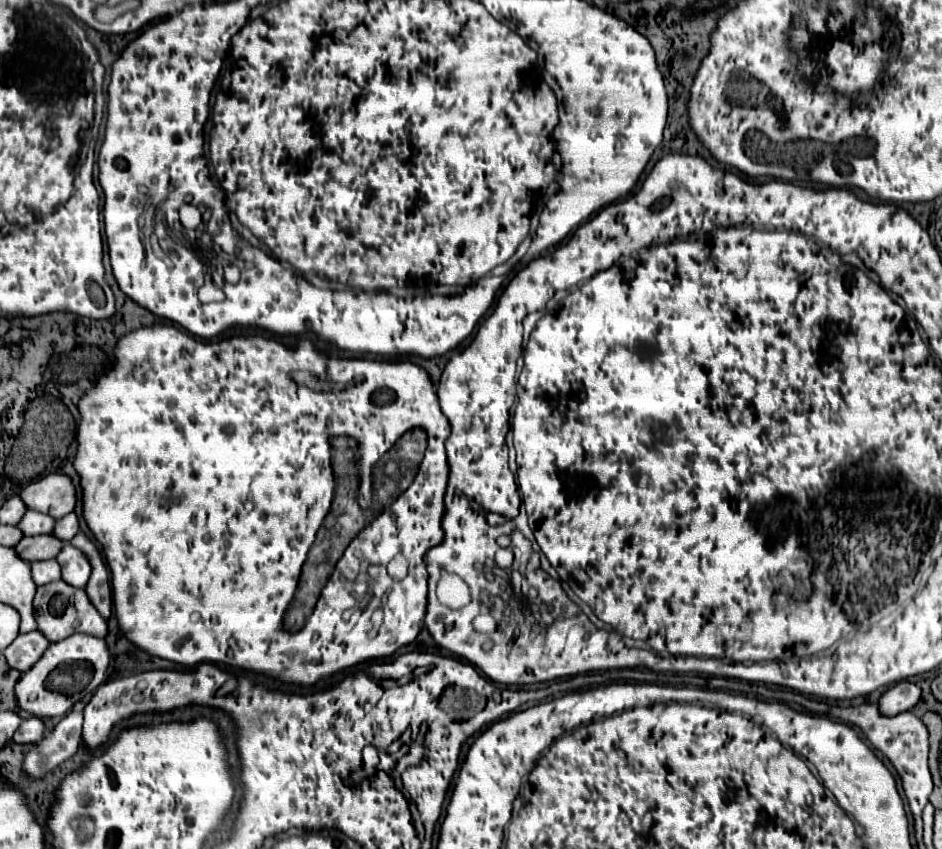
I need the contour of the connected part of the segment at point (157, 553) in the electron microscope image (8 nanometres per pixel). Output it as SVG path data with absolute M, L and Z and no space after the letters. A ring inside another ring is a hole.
M158 324L158 326L150 326L150 328L140 328L140 330L134 330L134 332L130 332L130 334L124 334L124 336L122 336L122 338L120 338L120 340L118 340L118 346L116 346L116 350L114 350L114 366L112 366L112 370L110 370L110 372L108 372L108 374L104 374L104 376L102 376L102 378L100 378L100 380L98 380L98 384L96 384L96 386L94 386L94 388L90 388L90 390L86 390L86 394L84 394L84 396L82 396L82 398L80 398L80 404L78 404L78 408L80 408L80 416L82 416L82 420L80 420L80 426L78 426L78 454L76 454L76 460L74 460L74 468L76 468L76 472L78 472L78 474L80 474L80 478L82 478L82 480L80 480L80 484L82 484L82 492L84 492L84 518L86 518L86 524L88 524L88 528L90 528L90 530L92 530L92 532L94 532L94 536L96 536L96 540L98 540L98 542L100 542L100 544L102 544L102 546L104 546L104 556L106 556L106 560L108 560L108 566L110 566L110 572L112 572L112 590L114 590L114 608L116 608L116 618L118 618L118 624L120 624L120 628L122 628L122 632L124 632L124 634L126 634L126 638L128 638L128 640L130 640L130 642L134 642L134 644L136 644L136 646L138 646L138 648L142 648L142 650L144 650L144 652L148 652L148 654L152 654L152 656L158 656L158 658L166 658L166 660L172 660L172 662L180 662L180 664L184 664L184 666L188 666L188 668L192 668L192 666L196 666L196 664L200 664L200 662L214 662L214 664L230 664L230 666L236 666L236 668L244 668L244 670L254 670L254 672L264 672L264 674L268 674L268 676L274 676L274 678L280 678L280 680L282 680L282 682L294 682L294 684L302 684L302 686L312 686L312 684L316 684L316 682L318 682L318 680L320 680L320 678L328 678L328 676L332 676L332 674L334 674L334 672L338 672L338 670L344 670L344 668L348 668L348 666L354 666L354 664L358 664L358 662L368 662L368 660L376 660L376 658L386 658L386 656L390 656L390 654L394 654L394 652L396 652L396 650L398 650L398 648L400 648L400 646L404 646L404 644L410 644L410 642L412 642L412 640L414 640L414 638L416 638L416 636L418 636L418 630L420 630L420 628L418 628L418 622L422 622L422 618L424 618L424 610L426 610L426 594L428 594L428 586L426 586L426 578L428 578L428 574L426 574L426 564L424 564L424 554L426 554L426 552L428 552L428 550L430 550L430 548L432 548L432 546L436 546L436 544L440 544L440 542L442 542L442 536L444 536L444 534L442 534L442 528L440 528L440 518L442 518L442 514L444 514L444 504L442 504L442 498L444 498L444 490L446 490L446 480L448 480L448 462L446 462L446 452L444 452L444 440L446 440L446 438L448 438L448 434L450 434L450 424L448 424L448 420L446 420L446 416L444 416L444 414L442 414L442 412L440 412L440 408L438 408L438 400L436 400L436 394L434 394L434 388L432 388L432 384L430 384L430 380L428 380L428 374L426 374L426 372L424 372L424 370L420 370L420 368L418 368L418 366L414 366L414 364L410 364L410 362L396 362L396 364L392 364L392 362L378 362L378 360L338 360L338 358L328 358L328 356L326 356L326 354L322 354L322 352L318 352L318 350L316 350L316 348L314 348L314 344L312 344L312 342L310 342L310 340L302 340L302 342L298 342L298 344L296 344L296 348L288 348L288 346L286 346L286 344L282 344L282 342L276 342L276 340L266 340L266 338L262 338L262 336L244 336L244 338L236 338L236 336L234 336L234 338L226 338L226 340L220 340L220 342L206 342L206 340L194 340L194 338L192 338L192 336L188 336L188 334L186 334L186 332L182 332L182 330L178 330L178 328L176 328L176 326L166 326L166 324ZM298 372L310 372L310 374L314 374L314 376L318 376L318 378L322 378L322 380L326 380L326 384L300 384L300 386L298 386L298 384L296 384L296 382L294 382L294 380L296 380L296 374L298 374ZM412 428L422 428L422 430L424 430L424 432L426 432L426 434L428 434L428 436L430 436L430 438L428 438L428 448L426 448L426 452L425 452L425 454L424 454L424 458L423 458L423 460L422 460L422 462L421 462L421 463L420 463L420 466L419 466L419 468L418 468L418 472L416 472L416 478L414 478L414 482L412 482L412 486L410 486L410 490L406 490L406 492L404 492L404 494L402 494L402 496L400 496L400 498L398 498L398 500L396 500L396 502L394 502L394 504L392 504L392 506L390 506L390 508L392 508L392 510L386 510L386 512L382 512L382 514L380 514L380 516L378 516L378 518L376 518L376 520L374 520L374 522L372 522L372 524L368 524L368 526L366 526L366 528L364 528L364 530L362 530L362 532L360 532L360 534L358 534L358 536L356 536L356 538L354 538L354 540L352 540L352 542L350 542L350 544L348 544L348 548L346 548L346 552L344 552L344 556L342 556L342 558L340 558L340 560L338 560L338 564L336 564L336 565L335 565L335 567L334 567L334 572L332 572L332 574L330 574L330 578L328 578L328 582L326 582L326 586L324 586L324 588L322 588L322 594L320 594L320 598L318 598L318 602L316 602L316 606L314 606L314 610L312 610L312 616L310 616L310 618L308 618L308 622L304 622L304 626L302 626L302 628L300 628L300 630L296 630L296 632L292 632L292 630L288 630L288 628L286 628L286 626L284 626L284 614L286 614L286 610L288 610L288 606L290 606L290 602L292 602L292 598L294 598L294 592L296 592L296 584L298 584L298 578L300 578L300 570L302 570L302 564L304 564L304 560L306 560L306 554L308 554L308 550L310 550L310 546L312 546L312 542L314 542L314 536L316 536L316 532L318 532L318 528L320 528L320 526L322 526L322 522L324 522L324 518L326 518L326 514L328 514L328 512L330 512L330 502L332 502L332 498L334 498L334 492L336 492L336 478L334 478L334 472L332 472L332 468L330 468L330 452L332 452L332 446L330 446L330 438L332 438L332 436L346 436L346 438L352 438L352 440L356 440L356 442L358 442L358 470L360 470L360 472L362 472L362 506L366 506L366 504L368 504L368 502L370 502L370 498L372 498L372 490L370 490L370 486L366 486L366 476L370 476L370 472L372 472L372 466L374 466L374 462L376 462L376 460L378 460L378 458L380 458L380 456L382 456L382 454L384 454L384 452L388 452L388 450L390 450L390 448L392 448L392 444L394 444L394 442L396 442L396 440L398 440L398 438L400 438L400 436L402 436L402 434L404 434L404 432L408 432L408 430L412 430ZM356 542L358 542L358 546L360 546L360 544L362 544L362 546L364 546L364 550L360 550L360 548L358 548L358 546L356 546ZM396 554L402 554L402 556L404 556L404 558L406 558L406 560L408 560L408 576L406 576L406 578L404 578L404 580L400 580L400 582L392 582L392 586L390 586L390 590L388 590L388 594L386 594L386 602L384 602L384 604L382 604L382 612L384 612L384 618L382 618L382 626L380 626L380 628L378 628L378 632L376 632L376 634L374 634L374 636L372 636L372 638L370 638L370 636L366 636L366 638L362 638L362 640L360 640L360 638L358 638L358 624L356 624L356 616L354 616L354 614L351 614L351 613L352 613L352 612L353 612L353 608L354 608L354 604L352 604L352 608L346 608L346 594L348 594L348 591L349 591L349 592L350 592L350 588L349 588L349 590L348 590L348 587L347 587L347 586L348 586L348 585L350 585L350 584L346 584L346 582L348 582L348 580L346 580L346 572L350 572L350 570L352 570L352 572L356 572L356 575L357 575L357 574L359 574L359 573L360 573L360 570L361 570L361 569L360 569L360 568L368 568L368 573L369 573L369 576L370 576L370 577L373 577L373 578L375 578L375 580L376 580L376 581L379 581L379 580L380 580L380 579L383 579L383 578L386 578L386 577L387 577L387 568L386 568L386 567L387 567L387 564L388 564L388 562L390 562L390 560L392 560L392 558L394 558L394 556L396 556Z

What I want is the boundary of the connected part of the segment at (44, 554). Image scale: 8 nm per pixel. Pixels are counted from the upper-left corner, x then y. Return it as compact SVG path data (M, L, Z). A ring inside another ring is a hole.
M40 534L40 536L26 536L16 544L16 552L28 560L28 562L36 562L36 560L50 560L56 558L58 552L62 550L66 542L54 538L52 534Z

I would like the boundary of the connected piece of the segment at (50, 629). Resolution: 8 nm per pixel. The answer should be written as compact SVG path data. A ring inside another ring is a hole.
M62 580L50 582L46 586L38 586L36 598L34 598L34 608L36 608L36 620L38 620L38 630L50 640L58 642L68 638L72 632L86 632L94 634L98 638L104 638L108 634L108 620L94 610L94 604L90 598L86 598L84 588L74 588Z

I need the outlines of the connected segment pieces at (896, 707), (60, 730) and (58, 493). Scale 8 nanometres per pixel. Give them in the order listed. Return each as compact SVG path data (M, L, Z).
M902 680L882 694L878 706L884 716L894 716L904 710L912 710L918 704L920 696L922 696L922 688L918 684Z
M70 710L68 716L64 716L56 728L24 758L24 770L34 776L42 778L46 772L52 772L58 768L64 760L76 754L78 746L82 742L82 710Z
M48 474L20 490L20 498L32 510L46 512L60 520L76 506L76 488L68 474Z

